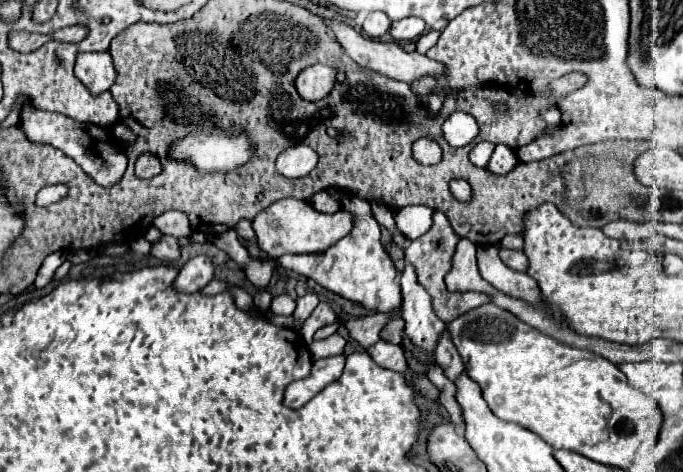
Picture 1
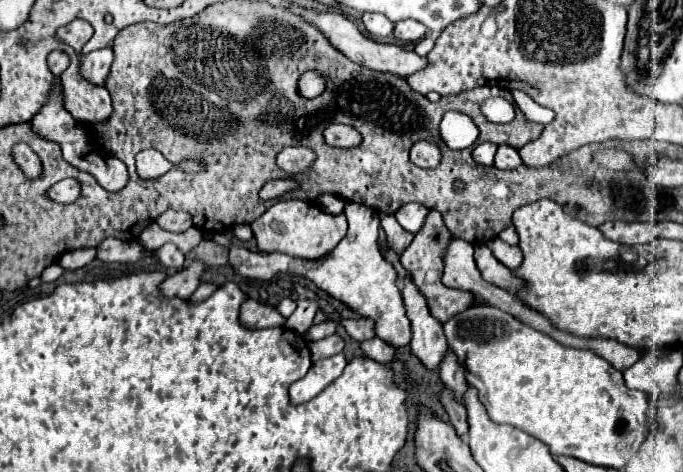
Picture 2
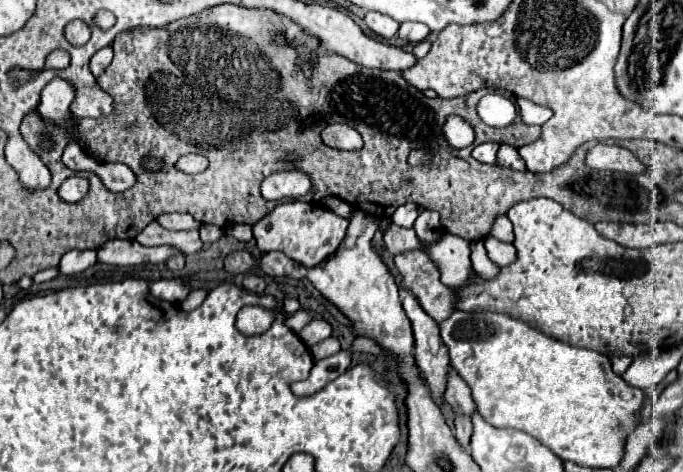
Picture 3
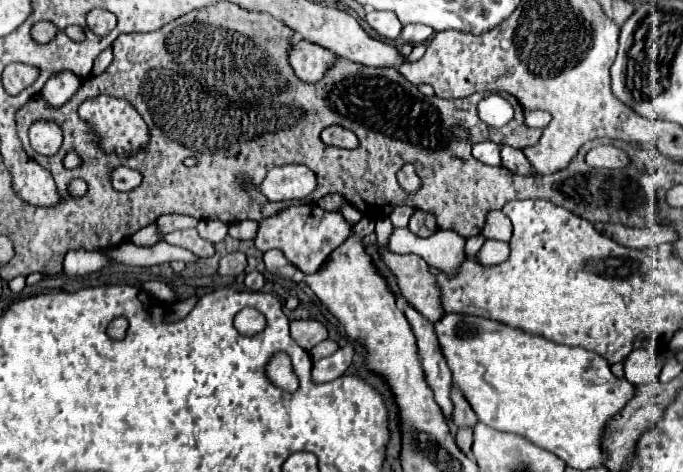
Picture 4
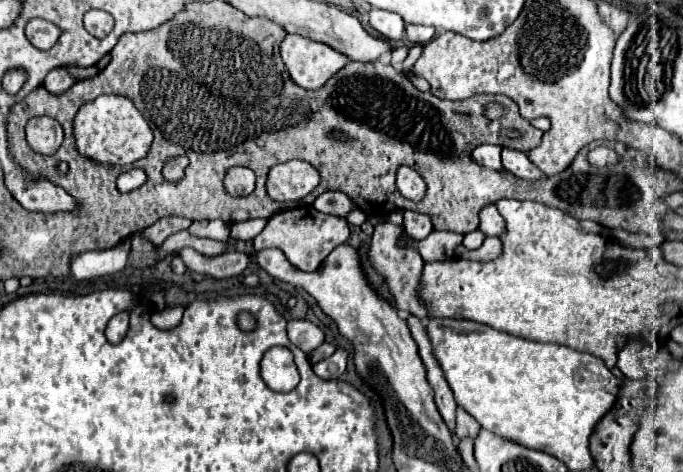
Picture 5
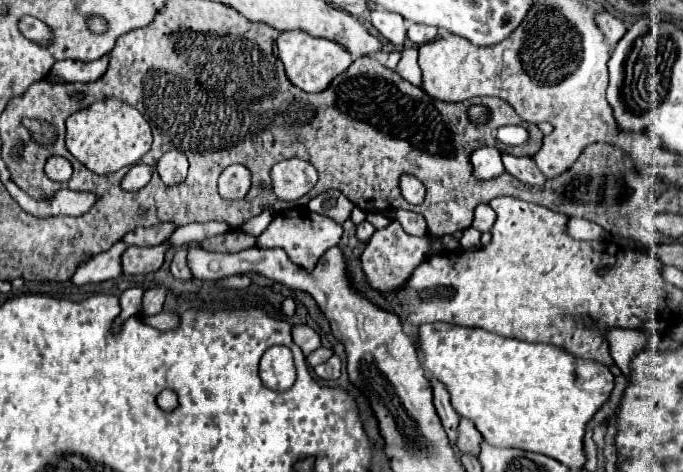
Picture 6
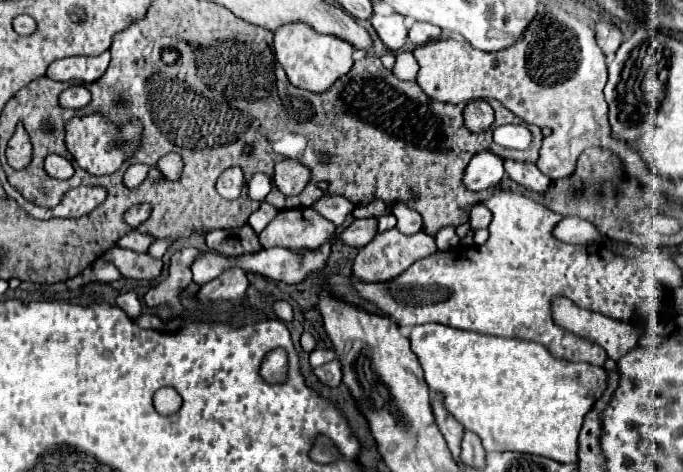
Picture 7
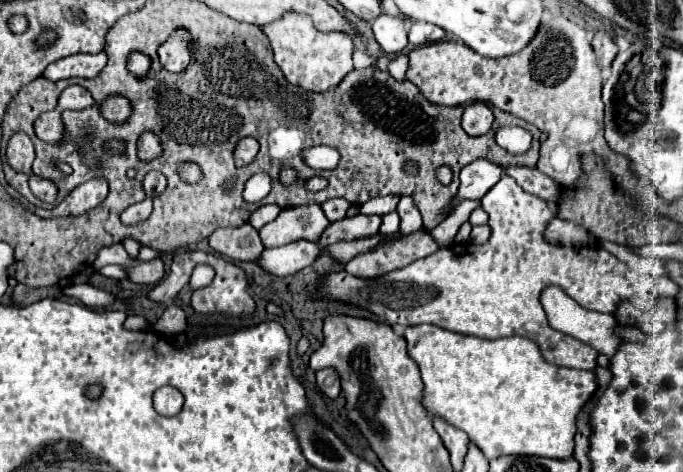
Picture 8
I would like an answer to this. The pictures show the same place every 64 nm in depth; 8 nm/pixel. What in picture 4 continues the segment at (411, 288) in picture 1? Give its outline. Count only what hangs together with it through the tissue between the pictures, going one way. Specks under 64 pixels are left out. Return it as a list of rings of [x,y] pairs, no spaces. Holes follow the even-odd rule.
[[[410,304],[404,306],[404,314],[414,330],[416,342],[418,342],[418,356],[422,362],[424,378],[428,386],[434,392],[436,404],[442,408],[444,416],[452,416],[452,402],[450,402],[450,384],[452,384],[452,372],[444,360],[444,354],[440,352],[440,344],[436,340],[436,332],[432,328],[432,322],[420,312],[416,312]]]

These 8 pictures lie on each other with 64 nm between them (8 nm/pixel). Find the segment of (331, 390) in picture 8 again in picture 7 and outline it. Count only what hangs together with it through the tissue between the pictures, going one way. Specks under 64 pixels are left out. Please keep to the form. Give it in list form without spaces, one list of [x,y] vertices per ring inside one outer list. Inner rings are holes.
[[[336,360],[314,368],[314,374],[320,378],[320,382],[324,382],[328,386],[338,386],[342,380],[340,378],[340,362],[336,362]]]

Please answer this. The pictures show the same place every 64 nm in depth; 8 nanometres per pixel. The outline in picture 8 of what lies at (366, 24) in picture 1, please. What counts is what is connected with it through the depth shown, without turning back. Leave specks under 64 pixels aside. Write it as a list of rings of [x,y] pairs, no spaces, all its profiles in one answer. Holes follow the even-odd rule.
[[[378,16],[372,22],[372,30],[378,44],[388,54],[400,54],[408,46],[408,32],[404,28],[404,18],[400,16]]]

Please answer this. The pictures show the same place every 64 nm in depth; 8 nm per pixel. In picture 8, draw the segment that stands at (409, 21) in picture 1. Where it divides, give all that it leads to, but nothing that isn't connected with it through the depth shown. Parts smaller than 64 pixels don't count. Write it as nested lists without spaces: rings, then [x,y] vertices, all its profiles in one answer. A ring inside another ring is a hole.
[[[414,22],[408,32],[408,40],[412,46],[424,46],[430,42],[438,42],[442,38],[444,38],[444,30],[428,22]]]

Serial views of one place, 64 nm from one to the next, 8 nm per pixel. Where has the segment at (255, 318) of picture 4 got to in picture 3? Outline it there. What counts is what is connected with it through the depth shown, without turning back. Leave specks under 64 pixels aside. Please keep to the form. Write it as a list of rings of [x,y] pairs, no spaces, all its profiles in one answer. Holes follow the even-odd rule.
[[[244,306],[236,316],[235,326],[242,334],[262,334],[272,326],[272,310],[260,306]]]

